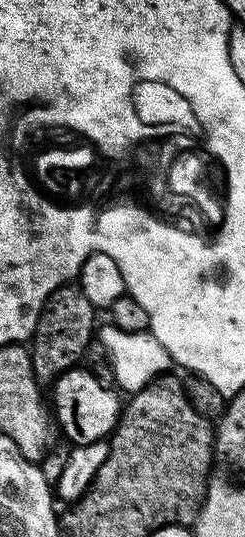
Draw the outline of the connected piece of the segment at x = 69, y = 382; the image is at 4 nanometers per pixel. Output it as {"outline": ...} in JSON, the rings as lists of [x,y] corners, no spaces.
{"outline":[[[74,367],[67,370],[51,385],[53,388],[51,409],[55,414],[55,425],[65,432],[70,446],[86,445],[108,438],[117,428],[123,408],[122,394],[116,388],[108,389],[91,370],[81,368]]]}

